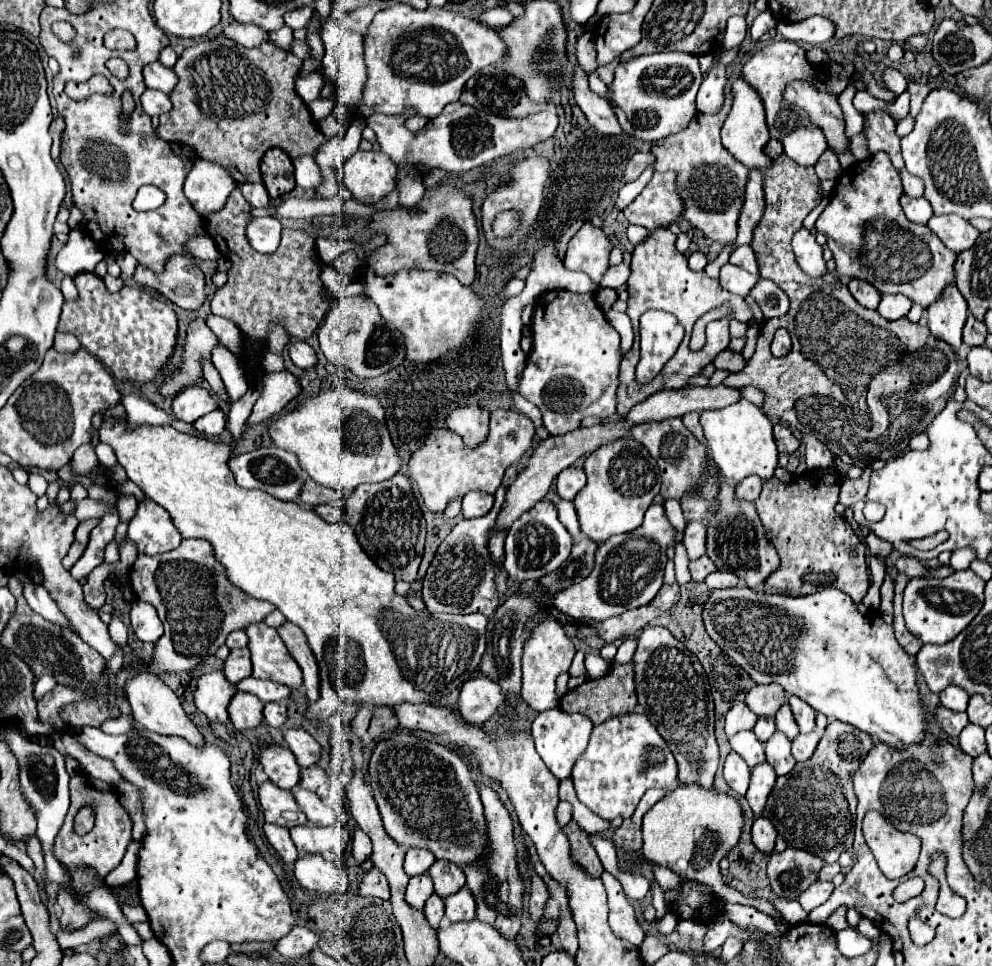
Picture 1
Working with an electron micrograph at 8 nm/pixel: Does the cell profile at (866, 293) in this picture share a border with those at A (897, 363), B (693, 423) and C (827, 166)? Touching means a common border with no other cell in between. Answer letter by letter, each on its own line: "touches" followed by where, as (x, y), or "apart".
A: touches (857, 300)
B: apart
C: apart

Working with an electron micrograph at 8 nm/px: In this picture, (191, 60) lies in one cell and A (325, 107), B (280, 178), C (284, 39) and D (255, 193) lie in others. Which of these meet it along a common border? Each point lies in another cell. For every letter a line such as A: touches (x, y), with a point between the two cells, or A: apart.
A: touches (311, 114)
B: touches (265, 153)
C: touches (278, 47)
D: touches (250, 182)

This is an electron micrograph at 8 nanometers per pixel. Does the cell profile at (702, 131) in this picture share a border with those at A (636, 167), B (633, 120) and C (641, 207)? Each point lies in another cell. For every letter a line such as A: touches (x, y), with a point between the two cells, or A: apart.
A: touches (653, 155)
B: touches (677, 132)
C: touches (676, 186)

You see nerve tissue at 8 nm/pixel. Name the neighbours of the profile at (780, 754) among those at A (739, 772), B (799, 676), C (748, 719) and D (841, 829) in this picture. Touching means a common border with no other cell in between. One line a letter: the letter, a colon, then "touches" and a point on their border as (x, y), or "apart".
A: apart
B: apart
C: apart
D: touches (789, 772)

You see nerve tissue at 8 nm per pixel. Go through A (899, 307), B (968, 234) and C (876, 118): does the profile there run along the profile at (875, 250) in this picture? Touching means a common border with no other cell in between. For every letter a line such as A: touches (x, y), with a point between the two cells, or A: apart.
A: touches (900, 293)
B: touches (941, 240)
C: touches (889, 159)

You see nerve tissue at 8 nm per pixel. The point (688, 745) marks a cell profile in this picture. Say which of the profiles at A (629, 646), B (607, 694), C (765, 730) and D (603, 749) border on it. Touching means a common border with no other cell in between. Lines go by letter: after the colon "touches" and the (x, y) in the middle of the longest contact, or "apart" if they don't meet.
A: touches (636, 647)
B: touches (635, 684)
C: apart
D: touches (664, 740)

